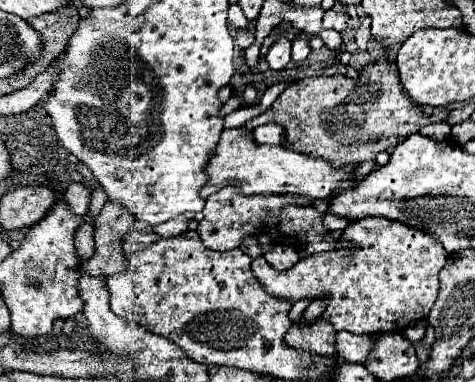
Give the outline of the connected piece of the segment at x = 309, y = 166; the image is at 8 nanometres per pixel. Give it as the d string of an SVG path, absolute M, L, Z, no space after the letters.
M232 128L232 130L224 130L214 154L210 156L204 174L208 176L208 182L202 186L202 190L198 192L204 200L210 194L220 192L226 186L234 186L238 188L242 194L302 194L308 198L320 198L320 200L328 200L332 196L336 196L340 190L350 188L354 182L348 182L348 174L354 170L356 166L346 166L340 170L330 168L326 162L322 160L314 160L296 152L290 152L282 146L262 146L256 144L252 134L246 132L244 128Z

